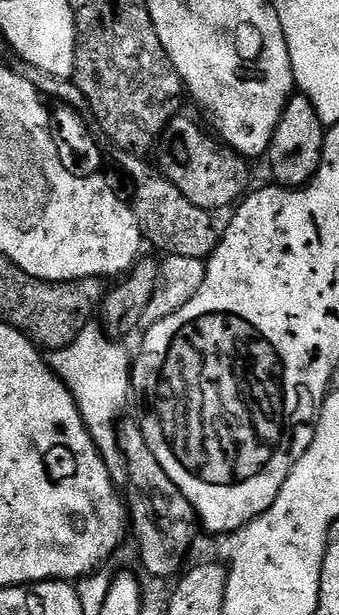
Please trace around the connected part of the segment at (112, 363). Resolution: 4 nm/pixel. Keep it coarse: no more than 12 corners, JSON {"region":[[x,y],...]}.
{"region":[[85,327],[48,357],[114,482],[131,352]]}

